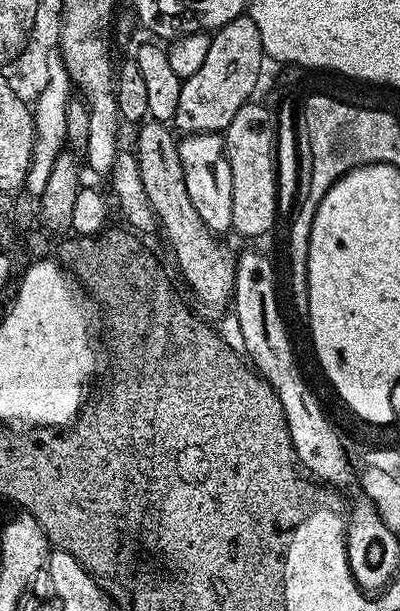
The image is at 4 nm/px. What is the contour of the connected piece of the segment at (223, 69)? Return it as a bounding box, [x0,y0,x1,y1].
[172,16,262,135]

